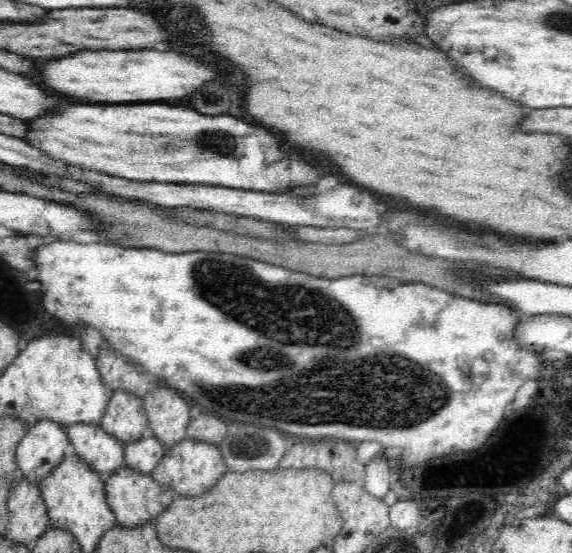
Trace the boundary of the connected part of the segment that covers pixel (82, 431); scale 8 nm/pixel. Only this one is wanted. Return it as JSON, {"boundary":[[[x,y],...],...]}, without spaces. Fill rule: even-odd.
{"boundary":[[[75,423],[66,428],[66,437],[73,452],[99,473],[102,480],[107,480],[115,470],[124,466],[123,444],[105,433],[101,426]]]}

